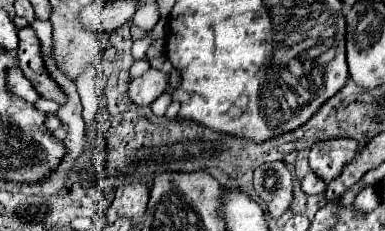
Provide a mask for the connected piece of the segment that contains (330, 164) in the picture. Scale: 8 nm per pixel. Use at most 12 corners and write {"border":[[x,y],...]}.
{"border":[[354,139],[318,141],[310,169],[328,185],[354,159]]}

